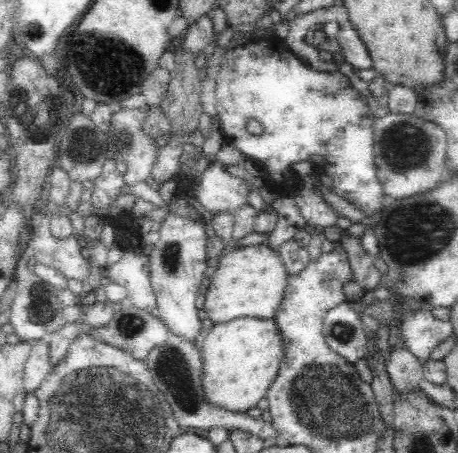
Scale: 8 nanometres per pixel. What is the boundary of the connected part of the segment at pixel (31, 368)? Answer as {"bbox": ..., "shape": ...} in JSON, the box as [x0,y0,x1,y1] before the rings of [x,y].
{"bbox":[23,338,50,394],"shape":[[[43,338],[31,342],[31,354],[25,364],[23,378],[23,388],[26,394],[32,394],[38,390],[43,380],[50,374],[48,359],[48,339]]]}

